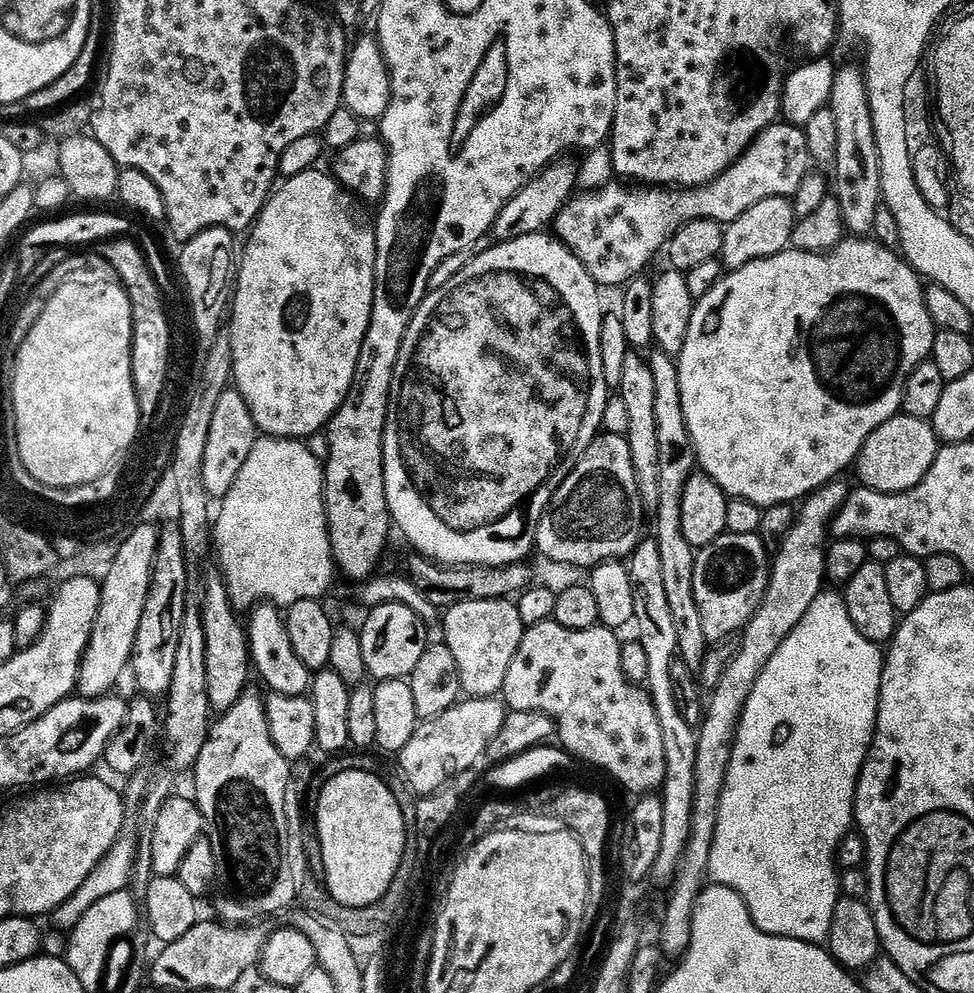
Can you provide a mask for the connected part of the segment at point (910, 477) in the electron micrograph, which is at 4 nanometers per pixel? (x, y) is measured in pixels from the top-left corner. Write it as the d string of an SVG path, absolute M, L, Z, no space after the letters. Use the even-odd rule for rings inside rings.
M897 414L866 438L856 458L854 472L860 475L859 483L863 487L879 492L905 492L922 482L941 447L941 441L929 421Z

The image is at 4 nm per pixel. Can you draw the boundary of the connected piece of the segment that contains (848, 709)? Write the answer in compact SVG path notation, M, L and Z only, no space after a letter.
M825 591L806 610L806 618L778 646L778 654L766 662L750 698L746 702L746 710L740 719L740 729L736 735L734 754L730 758L730 770L726 774L726 786L722 790L722 802L718 808L718 826L714 834L714 842L710 850L708 876L711 883L721 884L734 890L744 899L752 915L752 921L766 934L781 936L791 940L801 940L807 944L823 945L830 934L830 926L834 918L834 906L841 895L841 877L838 875L836 852L840 849L842 838L853 831L856 815L856 787L860 781L860 771L868 757L868 748L872 744L872 736L876 733L876 715L880 712L880 687L884 673L884 657L881 645L866 638L854 626L844 604L844 597L839 591Z

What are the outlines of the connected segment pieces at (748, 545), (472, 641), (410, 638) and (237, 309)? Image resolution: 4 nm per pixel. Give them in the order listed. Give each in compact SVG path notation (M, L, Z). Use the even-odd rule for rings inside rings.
M725 531L710 546L699 549L694 562L694 602L698 602L698 614L702 614L702 630L710 642L724 640L727 635L743 633L744 627L752 621L752 615L764 600L770 575L770 548L764 545L763 535L734 534Z
M511 599L458 602L443 613L443 628L443 643L458 662L461 689L469 697L499 697L526 631L515 603Z
M380 604L377 608L371 609L367 613L368 617L364 620L364 628L359 629L360 641L362 642L362 662L366 662L366 670L368 676L373 681L381 680L403 680L411 677L414 666L418 666L422 654L426 654L430 643L429 625L422 622L422 618L418 618L418 614L414 614L414 610L410 610L410 606L405 604Z
M305 170L296 176L287 177L281 189L273 191L267 204L264 205L250 235L247 237L248 249L243 249L238 260L238 271L234 276L234 303L230 308L230 333L233 342L234 386L242 394L250 414L254 418L257 429L264 436L276 436L280 440L303 441L304 436L312 436L315 432L323 433L332 423L332 415L342 406L348 397L348 391L354 382L354 370L358 366L358 354L362 350L362 342L366 338L366 330L372 317L374 302L374 286L376 285L376 230L373 217L364 213L365 205L347 188L340 184L335 175L324 172ZM292 300L303 301L309 314L304 328L296 332L296 328L284 328L284 304L292 304Z

